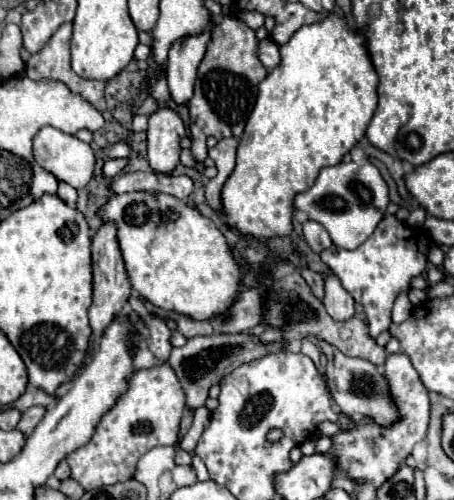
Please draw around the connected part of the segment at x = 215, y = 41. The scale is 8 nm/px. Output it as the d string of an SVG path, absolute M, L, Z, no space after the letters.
M224 17L224 21L212 29L206 55L198 67L194 97L188 103L192 119L192 153L196 153L196 157L198 151L206 151L206 137L240 139L244 133L244 125L256 103L258 83L266 77L266 69L258 61L256 49L258 39L254 31L238 17Z

